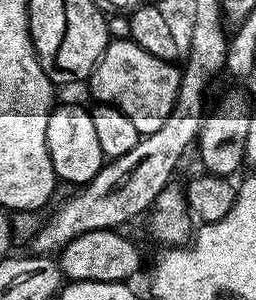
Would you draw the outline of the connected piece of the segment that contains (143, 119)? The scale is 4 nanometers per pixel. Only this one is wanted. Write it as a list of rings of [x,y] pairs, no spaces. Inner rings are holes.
[[[113,39],[93,68],[87,88],[93,92],[94,102],[114,105],[135,123],[138,134],[146,135],[159,131],[159,127],[167,123],[167,115],[171,115],[179,91],[181,74],[182,70],[174,62],[155,59],[155,55],[143,51],[134,41]]]

